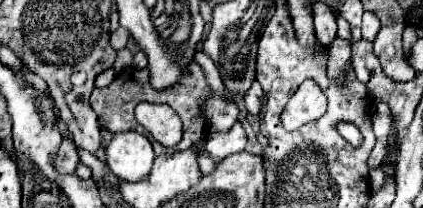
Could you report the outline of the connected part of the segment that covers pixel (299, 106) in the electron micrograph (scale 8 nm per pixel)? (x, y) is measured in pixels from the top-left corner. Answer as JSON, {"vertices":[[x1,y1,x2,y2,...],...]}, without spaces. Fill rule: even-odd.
{"vertices":[[307,79,289,99,281,115,281,121,287,131,295,131,307,121,319,119,321,115,323,115,323,91,317,87,317,83,313,83,313,79]]}

